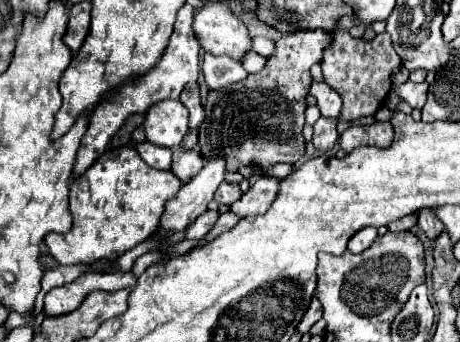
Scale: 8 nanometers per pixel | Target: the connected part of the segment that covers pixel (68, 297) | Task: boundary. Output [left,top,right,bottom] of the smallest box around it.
[44,272,136,316]

